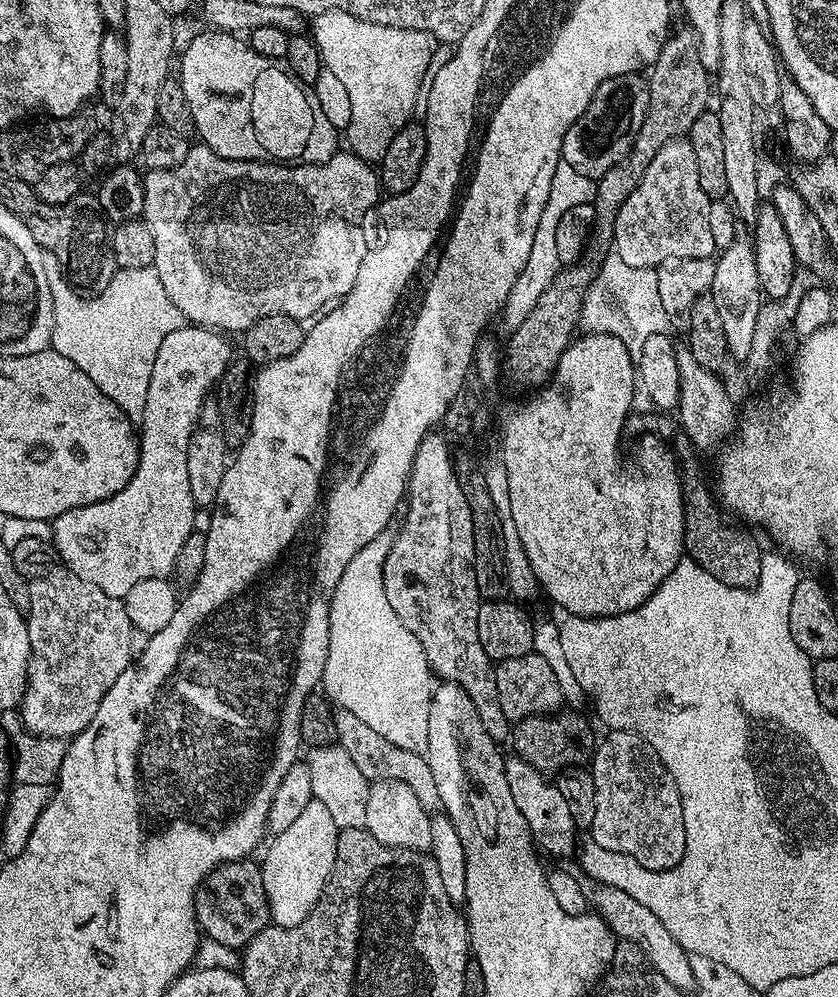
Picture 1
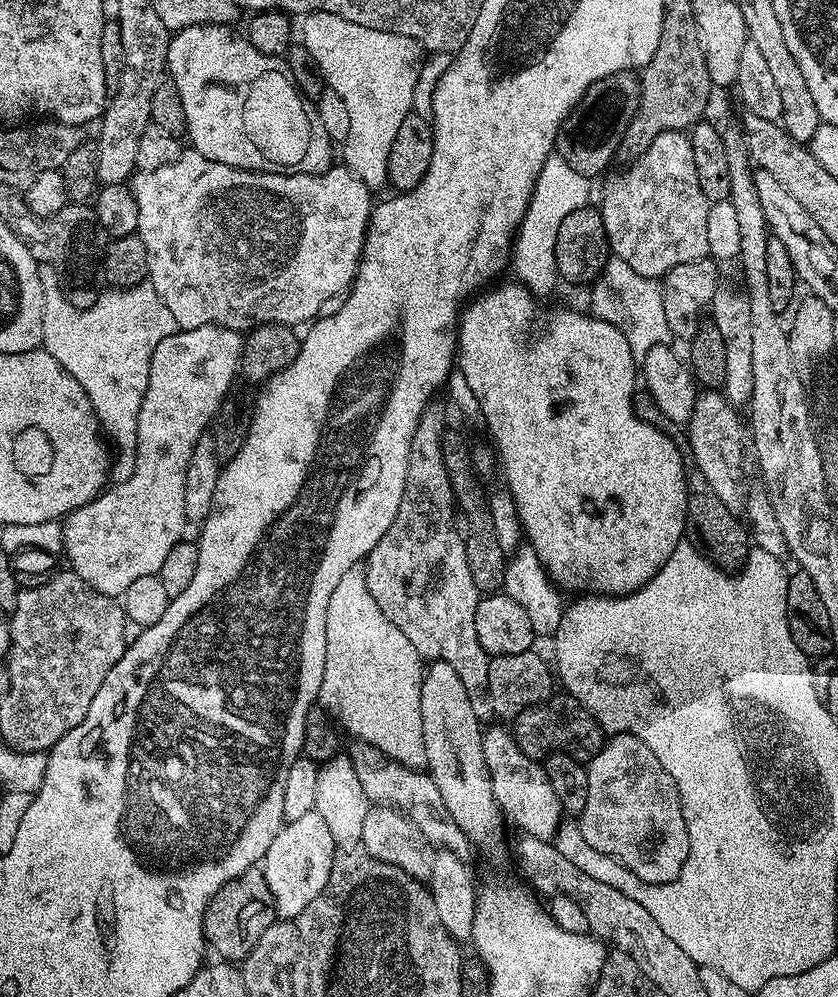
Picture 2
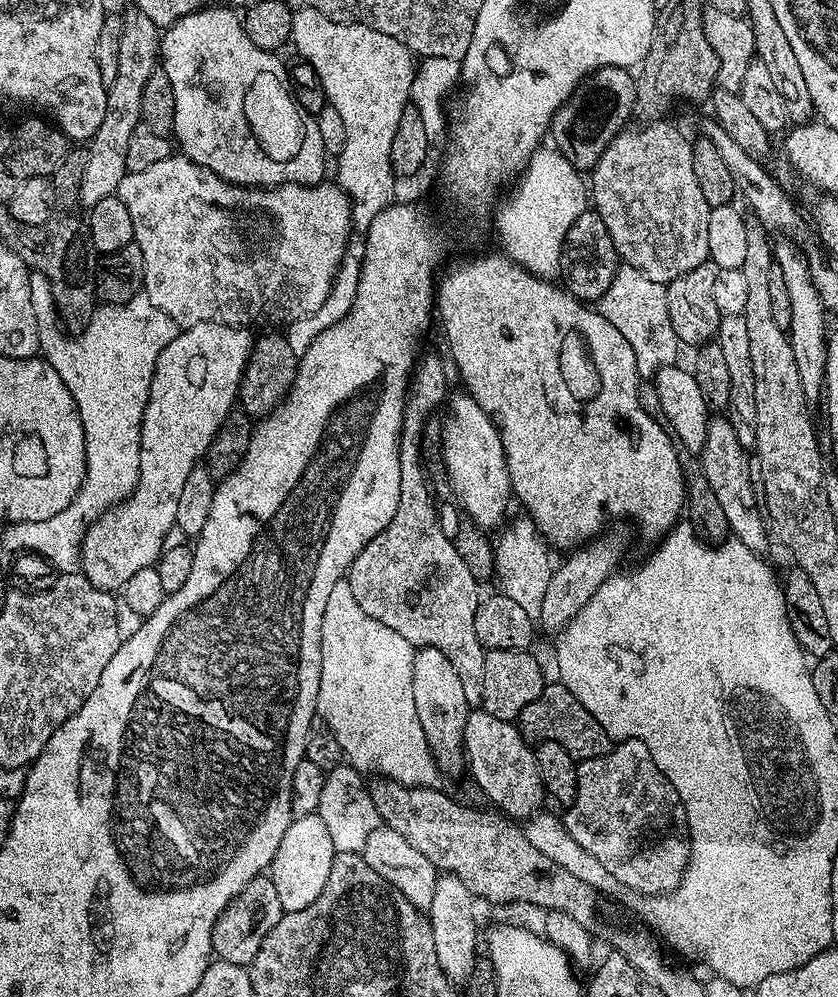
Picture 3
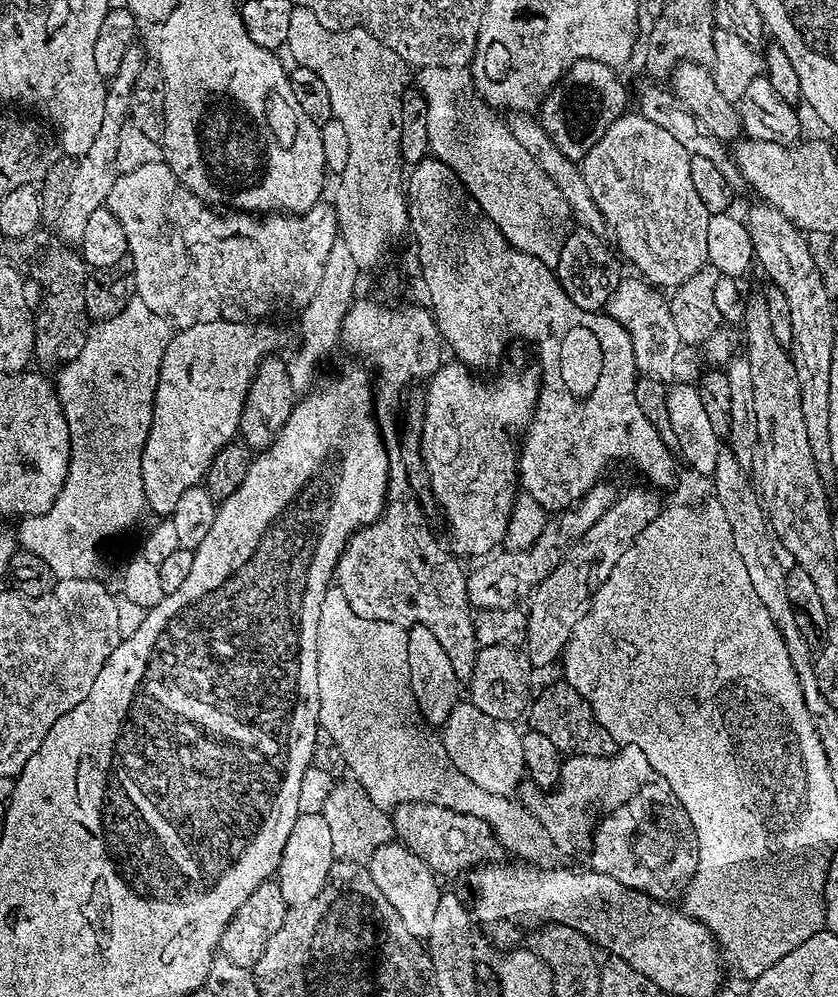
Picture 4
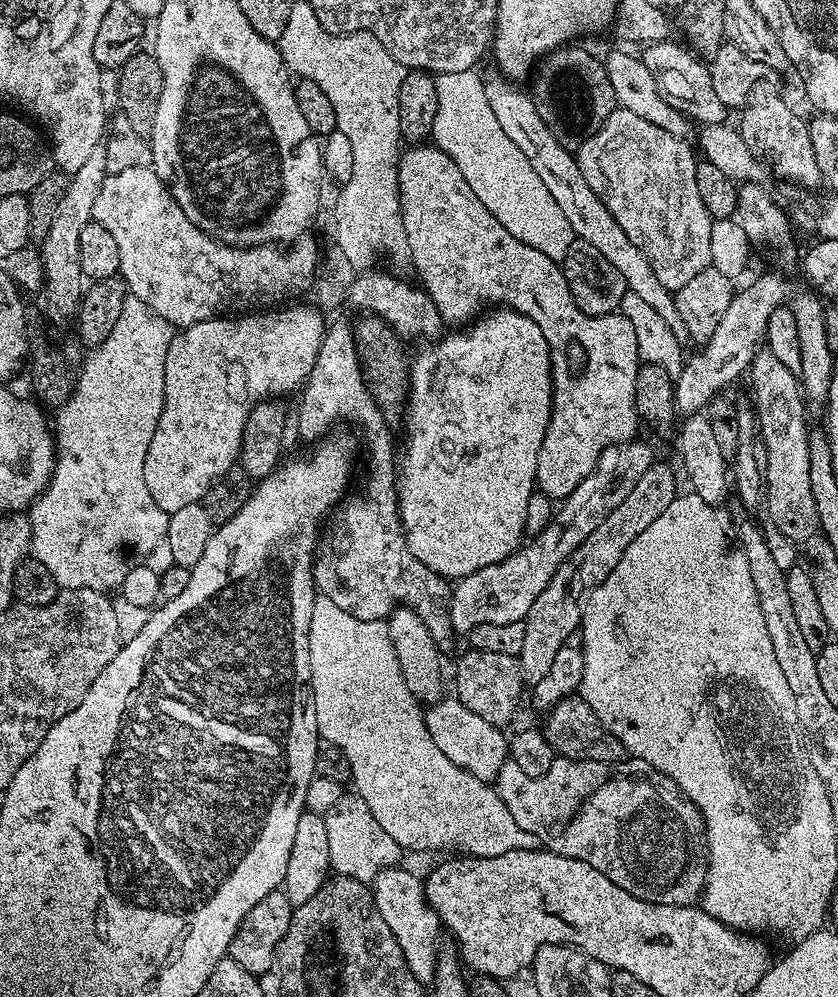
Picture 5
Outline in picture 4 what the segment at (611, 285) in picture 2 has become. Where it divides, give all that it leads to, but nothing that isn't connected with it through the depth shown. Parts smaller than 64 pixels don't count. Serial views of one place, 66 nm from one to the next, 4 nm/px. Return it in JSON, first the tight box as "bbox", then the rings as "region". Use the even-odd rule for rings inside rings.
{"bbox":[607,279,682,382],"region":[[[621,279],[618,290],[614,290],[608,303],[607,315],[618,321],[630,334],[634,346],[636,371],[640,376],[649,376],[665,382],[675,381],[682,345],[678,338],[678,326],[674,326],[671,303],[663,291],[657,290],[647,280],[635,279]]]}

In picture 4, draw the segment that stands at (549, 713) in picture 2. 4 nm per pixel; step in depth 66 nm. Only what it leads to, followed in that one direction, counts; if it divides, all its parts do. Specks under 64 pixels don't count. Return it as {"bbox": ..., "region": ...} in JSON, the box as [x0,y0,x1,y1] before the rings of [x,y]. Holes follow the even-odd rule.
{"bbox":[530,682,618,756],"region":[[[566,682],[552,684],[544,693],[537,695],[530,704],[531,727],[538,734],[546,734],[561,754],[568,756],[612,756],[618,750],[616,740],[596,720],[594,710],[574,686]]]}

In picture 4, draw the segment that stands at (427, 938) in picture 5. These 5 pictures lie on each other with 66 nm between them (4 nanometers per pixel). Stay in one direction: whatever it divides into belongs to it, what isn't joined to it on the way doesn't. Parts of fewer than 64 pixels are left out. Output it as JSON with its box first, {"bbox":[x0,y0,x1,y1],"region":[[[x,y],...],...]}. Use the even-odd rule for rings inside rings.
{"bbox":[366,842,442,938],"region":[[[393,842],[378,846],[378,850],[374,850],[372,857],[367,860],[366,867],[378,885],[378,890],[386,894],[389,908],[400,916],[400,928],[408,931],[405,933],[409,937],[427,938],[430,925],[434,923],[434,914],[438,910],[442,888],[436,885],[437,877],[426,866],[426,862],[422,862],[422,858],[418,858],[403,844]]]}

